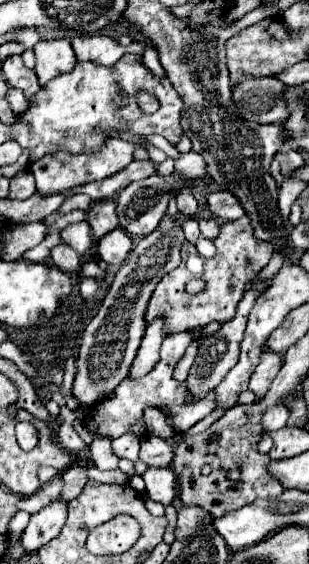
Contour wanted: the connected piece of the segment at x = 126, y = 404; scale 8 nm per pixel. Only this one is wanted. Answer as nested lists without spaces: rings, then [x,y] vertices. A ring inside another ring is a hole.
[[[185,330],[179,334],[167,334],[161,344],[161,360],[155,364],[155,368],[143,378],[125,376],[123,382],[111,392],[109,400],[103,400],[91,408],[91,412],[87,414],[87,424],[83,424],[83,428],[91,436],[101,436],[101,438],[111,438],[111,440],[119,438],[123,434],[143,436],[147,432],[145,420],[143,420],[145,406],[159,408],[163,414],[167,414],[171,418],[171,426],[175,428],[175,432],[187,432],[193,424],[203,420],[209,412],[215,410],[215,402],[217,402],[215,390],[211,390],[211,392],[207,392],[207,396],[199,398],[187,390],[187,382],[179,382],[173,378],[173,368],[181,360],[181,356],[185,354],[185,350],[191,342],[193,342],[191,330]]]

